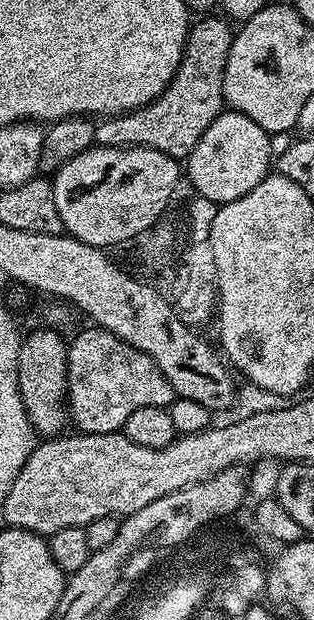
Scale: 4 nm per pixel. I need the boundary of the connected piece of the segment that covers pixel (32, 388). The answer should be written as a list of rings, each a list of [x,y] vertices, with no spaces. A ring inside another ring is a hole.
[[[39,328],[36,334],[22,339],[17,356],[17,384],[25,404],[25,412],[29,416],[29,424],[40,439],[58,438],[68,429],[69,415],[67,413],[67,348],[68,339],[62,338],[55,328]]]

